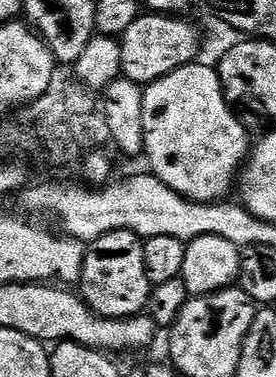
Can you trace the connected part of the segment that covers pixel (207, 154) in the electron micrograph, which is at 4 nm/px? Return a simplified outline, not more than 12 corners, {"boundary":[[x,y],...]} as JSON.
{"boundary":[[221,78],[144,87],[144,157],[191,202],[226,197],[251,150]]}

